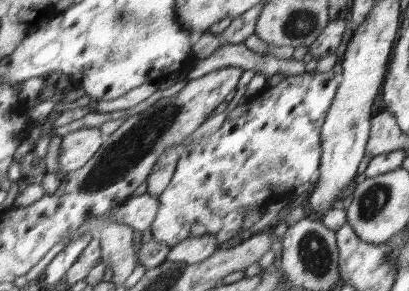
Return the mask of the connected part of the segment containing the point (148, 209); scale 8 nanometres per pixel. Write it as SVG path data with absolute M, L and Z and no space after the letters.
M144 195L131 196L118 204L116 208L110 209L106 214L107 220L114 223L127 225L134 231L143 232L151 228L159 208L157 196Z

